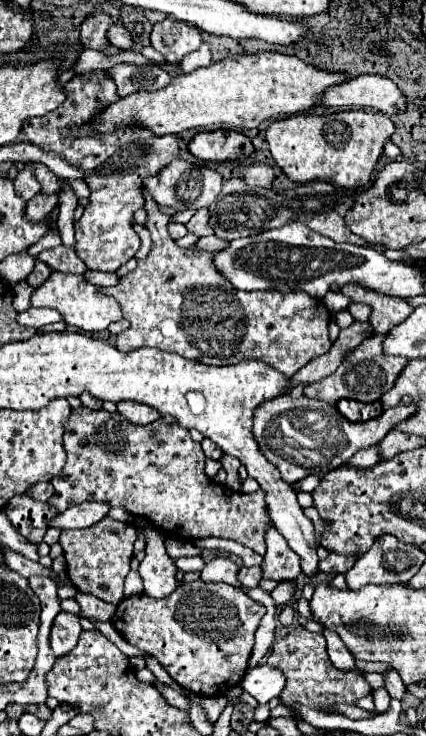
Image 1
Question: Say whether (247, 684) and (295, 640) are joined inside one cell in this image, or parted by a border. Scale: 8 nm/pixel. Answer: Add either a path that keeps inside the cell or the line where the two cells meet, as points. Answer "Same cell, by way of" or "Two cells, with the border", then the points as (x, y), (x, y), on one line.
Two cells, with the border (267, 663), (275, 668), (280, 668), (286, 676), (285, 688), (283, 688), (280, 699)

